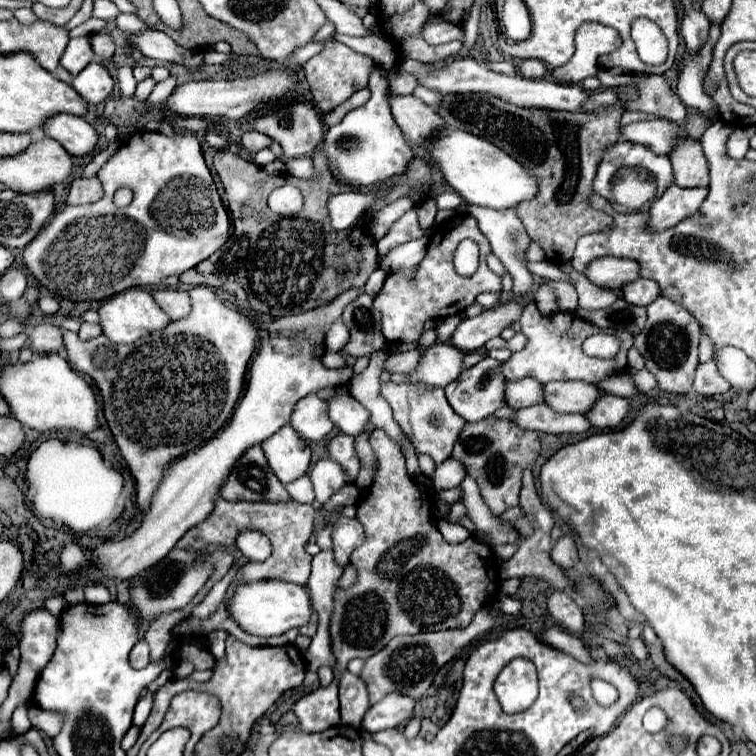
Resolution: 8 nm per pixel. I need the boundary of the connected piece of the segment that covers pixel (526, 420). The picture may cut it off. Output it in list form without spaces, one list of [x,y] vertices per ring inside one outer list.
[[[544,403],[516,409],[516,417],[512,421],[522,429],[542,433],[584,433],[590,429],[590,423],[580,413],[552,413],[552,409]]]

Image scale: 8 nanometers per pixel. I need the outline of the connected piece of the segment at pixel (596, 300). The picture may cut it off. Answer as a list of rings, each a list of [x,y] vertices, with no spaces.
[[[572,271],[570,273],[572,281],[574,281],[574,287],[578,291],[578,309],[586,309],[586,311],[598,311],[598,309],[606,309],[610,307],[618,295],[616,291],[608,291],[608,289],[602,289],[602,287],[596,287],[592,285],[582,273],[578,271]]]

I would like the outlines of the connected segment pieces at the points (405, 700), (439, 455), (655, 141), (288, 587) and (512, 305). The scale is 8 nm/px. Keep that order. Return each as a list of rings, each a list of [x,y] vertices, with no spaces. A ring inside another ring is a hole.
[[[390,693],[366,711],[360,727],[364,727],[370,733],[398,727],[412,717],[412,711],[414,711],[412,697],[404,697],[402,693]]]
[[[388,381],[388,383],[382,385],[380,393],[390,403],[390,407],[394,411],[394,421],[400,425],[404,435],[410,437],[416,451],[418,453],[428,453],[434,459],[436,465],[444,463],[452,453],[456,437],[462,433],[462,429],[466,425],[466,421],[462,421],[462,417],[458,417],[450,409],[450,405],[448,405],[448,401],[444,397],[444,389],[406,385],[406,383],[394,385],[394,383]]]
[[[666,119],[640,121],[640,123],[630,123],[620,127],[620,139],[644,145],[658,155],[668,155],[680,135],[686,135],[684,129]]]
[[[262,579],[238,583],[230,601],[228,615],[240,625],[242,631],[258,637],[282,635],[292,627],[300,627],[310,619],[310,593],[306,587],[296,583],[286,583],[280,579]]]
[[[512,299],[504,305],[496,305],[492,309],[486,309],[478,317],[464,319],[454,335],[450,337],[450,345],[456,347],[462,353],[474,353],[484,347],[484,343],[496,335],[514,321],[518,321],[522,313],[522,301]]]

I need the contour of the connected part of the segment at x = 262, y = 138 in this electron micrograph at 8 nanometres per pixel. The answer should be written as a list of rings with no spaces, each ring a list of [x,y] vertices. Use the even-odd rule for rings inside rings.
[[[248,131],[248,133],[242,135],[242,147],[244,147],[246,151],[250,151],[252,155],[258,153],[260,149],[268,147],[270,143],[272,143],[272,139],[266,137],[266,135],[262,135],[262,133],[258,133],[258,131]]]

